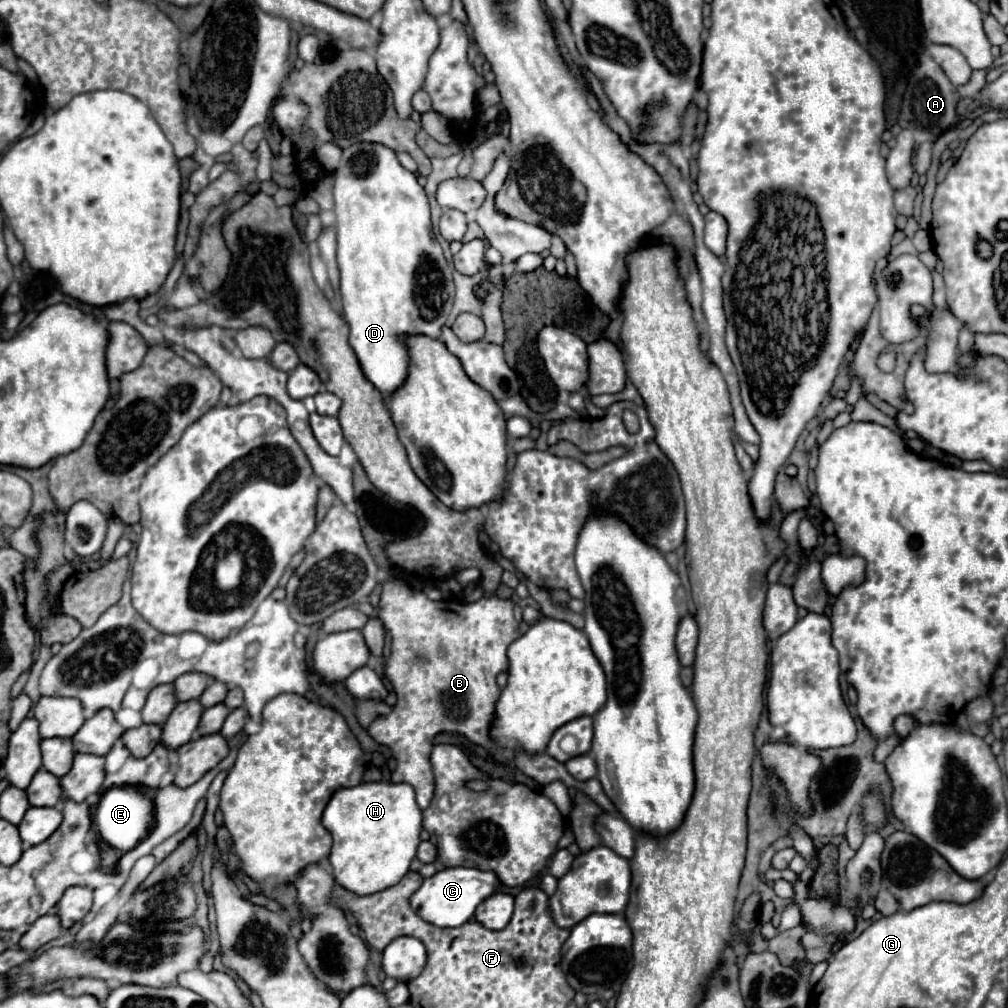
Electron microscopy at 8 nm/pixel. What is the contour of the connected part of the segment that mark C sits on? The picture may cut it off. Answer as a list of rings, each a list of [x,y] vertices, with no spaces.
[[[451,867],[451,869],[443,869],[435,873],[433,877],[425,879],[421,889],[413,893],[411,907],[421,919],[425,919],[431,925],[459,927],[467,923],[473,917],[477,905],[485,901],[487,897],[495,895],[499,887],[501,887],[501,881],[495,875],[495,871],[481,871],[481,869],[471,869],[471,867]]]

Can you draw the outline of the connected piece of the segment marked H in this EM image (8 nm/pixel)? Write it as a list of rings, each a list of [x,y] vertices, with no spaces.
[[[371,781],[337,789],[325,807],[323,825],[333,835],[329,863],[337,885],[357,895],[371,895],[397,885],[409,871],[421,843],[423,815],[411,785]]]

